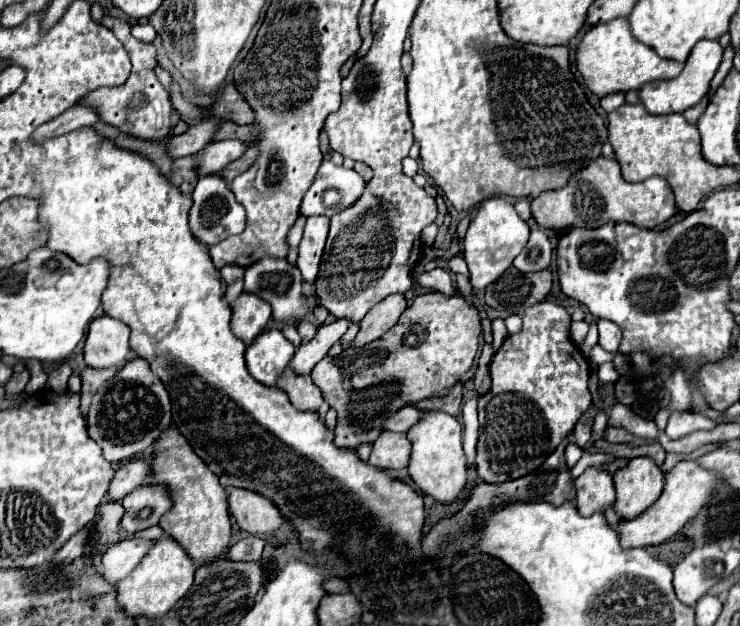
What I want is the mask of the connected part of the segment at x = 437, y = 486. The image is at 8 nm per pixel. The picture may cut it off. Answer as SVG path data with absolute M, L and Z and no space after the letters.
M425 411L421 415L421 421L407 431L407 437L411 441L411 457L407 465L409 477L423 493L443 503L457 499L467 483L467 465L461 447L461 435L463 427L459 421L445 411Z

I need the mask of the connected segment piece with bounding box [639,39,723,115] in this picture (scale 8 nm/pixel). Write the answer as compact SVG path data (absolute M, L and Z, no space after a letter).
M703 39L699 41L689 53L683 71L669 81L651 81L639 89L639 99L645 105L645 109L651 115L669 115L669 113L683 113L685 109L693 107L701 101L701 97L707 93L709 83L721 63L723 48L716 40Z

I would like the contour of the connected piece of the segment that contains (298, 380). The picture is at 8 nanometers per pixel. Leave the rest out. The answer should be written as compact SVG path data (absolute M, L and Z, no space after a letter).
M283 369L281 379L277 379L277 385L281 385L281 389L287 391L291 403L297 409L303 411L317 411L323 403L323 395L321 389L313 383L313 379L309 375L297 375L293 373L293 369Z

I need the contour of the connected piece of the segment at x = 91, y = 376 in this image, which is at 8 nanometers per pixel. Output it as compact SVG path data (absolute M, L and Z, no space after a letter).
M87 367L81 373L81 381L83 381L83 389L81 389L81 411L83 415L87 415L87 409L91 405L91 397L95 395L95 391L113 375L117 373L117 369L93 369Z

